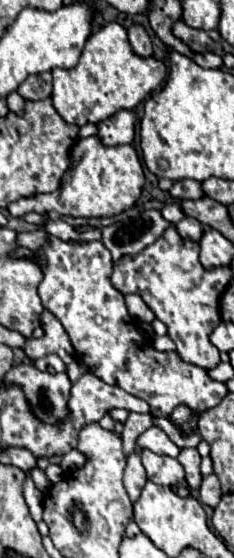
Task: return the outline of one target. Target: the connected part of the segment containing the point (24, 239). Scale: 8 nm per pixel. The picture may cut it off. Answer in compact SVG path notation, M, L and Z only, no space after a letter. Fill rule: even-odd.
M34 230L34 232L20 232L16 236L16 246L24 246L24 248L40 248L46 242L46 232L44 230Z

